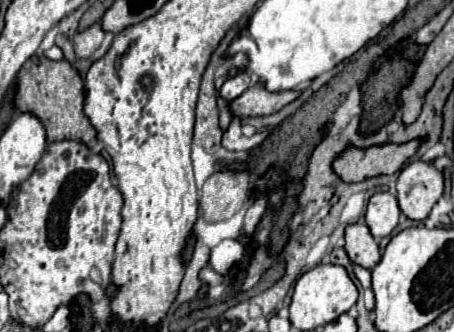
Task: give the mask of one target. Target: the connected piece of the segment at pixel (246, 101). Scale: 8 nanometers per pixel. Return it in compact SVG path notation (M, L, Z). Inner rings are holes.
M253 77L249 89L235 101L231 101L231 111L233 115L243 117L257 117L257 115L273 115L287 103L295 101L301 95L299 89L295 91L267 91L265 85Z

